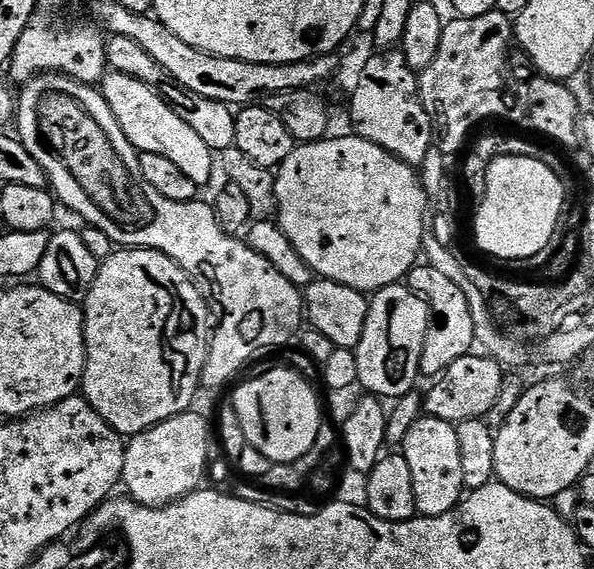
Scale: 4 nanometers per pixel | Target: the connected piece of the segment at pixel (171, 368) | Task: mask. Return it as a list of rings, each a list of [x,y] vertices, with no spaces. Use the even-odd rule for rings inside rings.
[[[116,249],[110,258],[103,260],[97,266],[96,280],[90,289],[90,293],[82,301],[84,312],[84,348],[88,356],[84,366],[84,382],[82,384],[83,398],[94,410],[104,418],[121,437],[131,437],[166,421],[170,417],[180,415],[189,410],[196,399],[196,390],[201,390],[202,369],[206,365],[208,356],[208,344],[210,342],[210,323],[208,327],[209,304],[206,302],[195,283],[189,279],[188,274],[177,265],[173,259],[166,257],[160,251],[145,251],[143,249]]]

